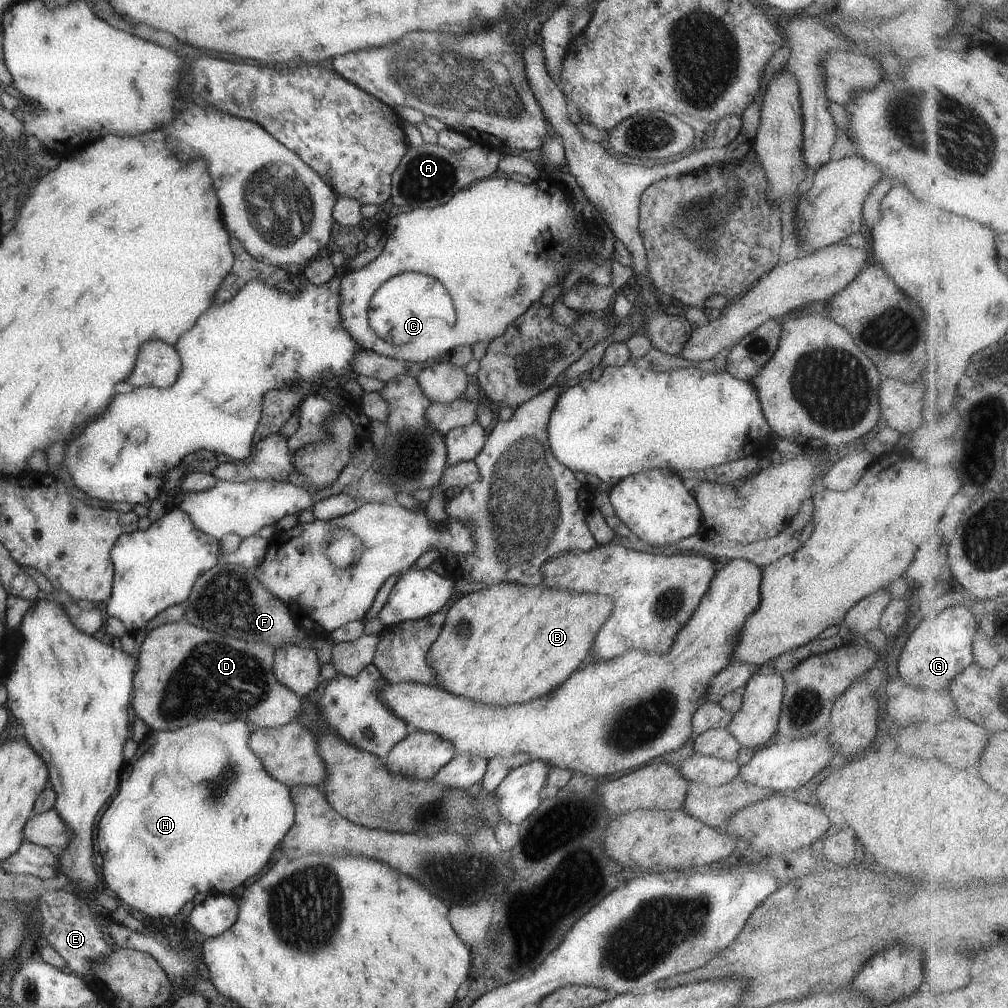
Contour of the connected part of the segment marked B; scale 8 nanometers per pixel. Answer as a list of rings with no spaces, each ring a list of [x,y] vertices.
[[[497,582],[465,594],[449,606],[441,632],[425,657],[437,676],[437,685],[449,694],[481,704],[521,704],[560,686],[581,666],[613,606],[613,598],[601,594]]]

